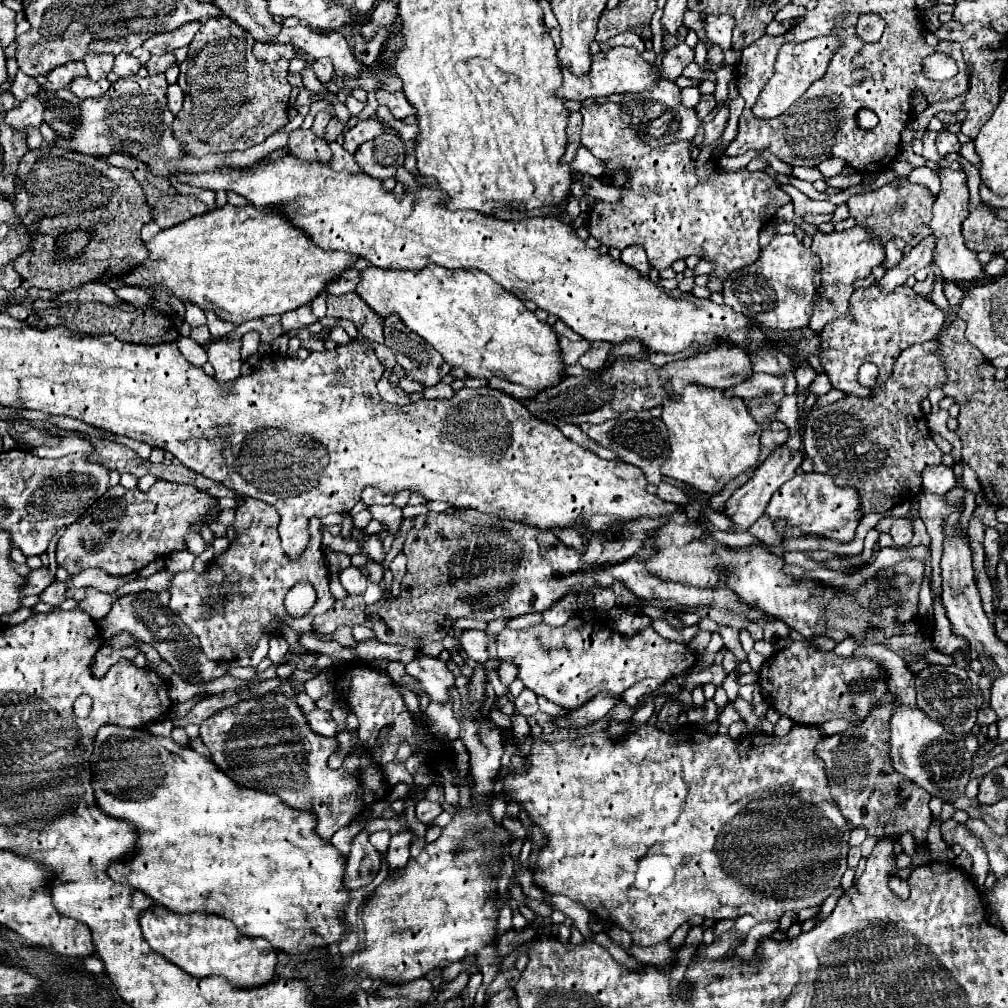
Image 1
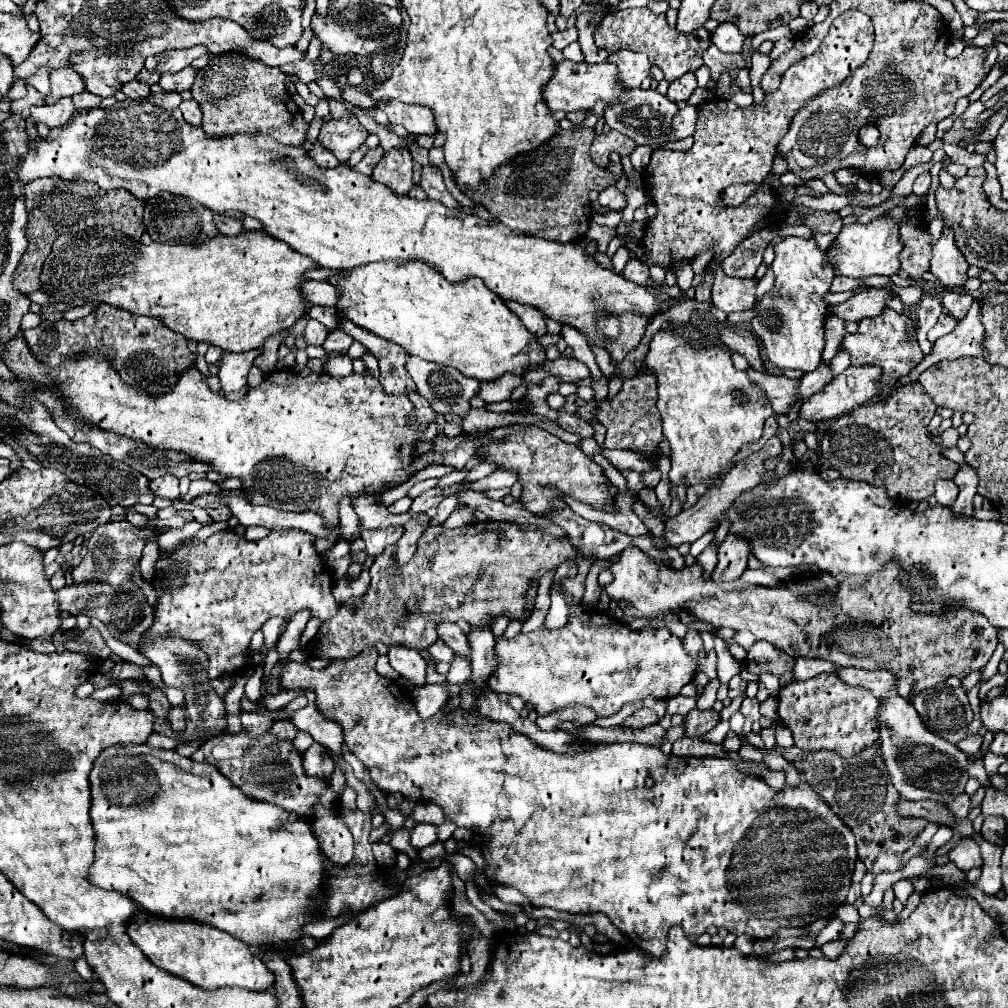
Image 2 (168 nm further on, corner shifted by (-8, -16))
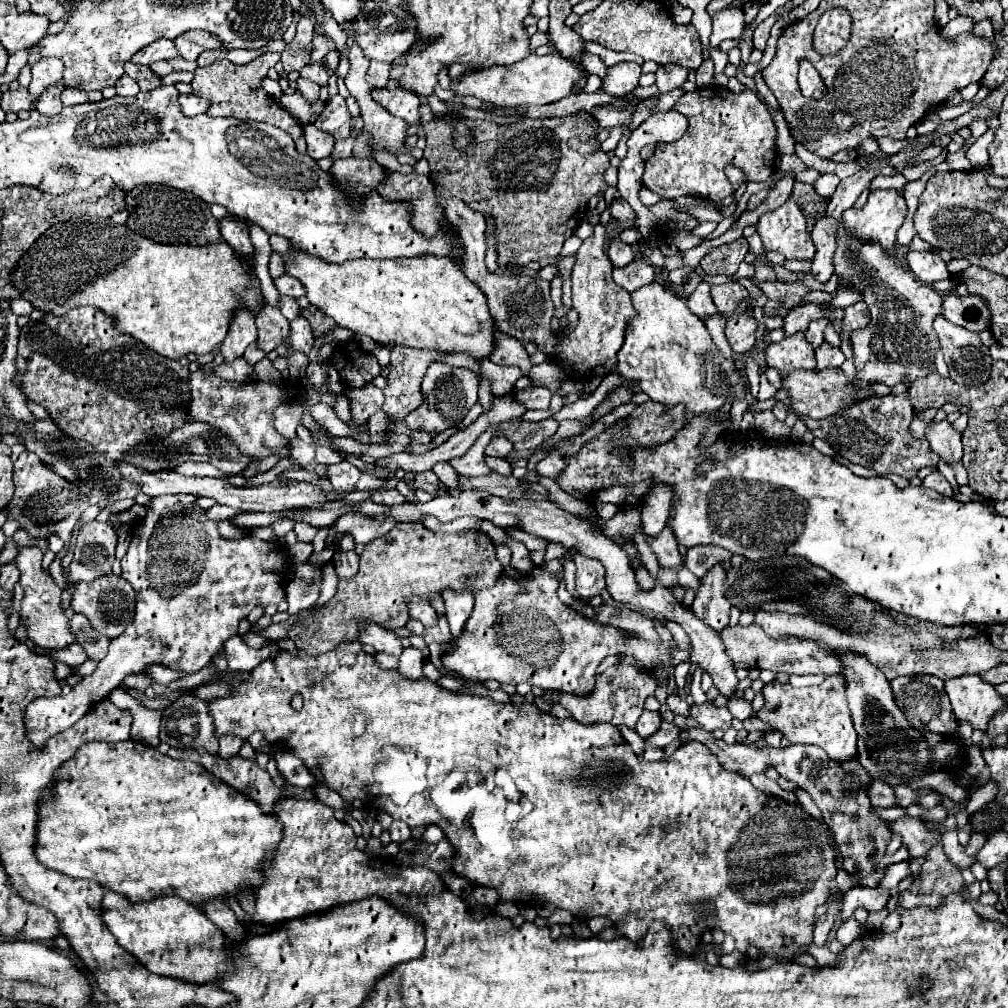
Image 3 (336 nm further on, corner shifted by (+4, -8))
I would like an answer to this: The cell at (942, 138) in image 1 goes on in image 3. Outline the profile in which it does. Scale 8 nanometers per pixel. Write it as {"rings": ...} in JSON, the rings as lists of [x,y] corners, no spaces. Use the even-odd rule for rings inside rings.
{"rings":[[[987,130],[975,144],[971,144],[967,148],[967,158],[971,160],[971,164],[981,164],[981,166],[987,166],[989,164],[987,148],[993,142],[993,136],[995,136],[995,132],[993,130]]]}

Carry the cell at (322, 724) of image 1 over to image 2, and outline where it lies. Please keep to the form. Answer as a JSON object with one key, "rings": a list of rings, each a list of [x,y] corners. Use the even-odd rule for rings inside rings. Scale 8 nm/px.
{"rings":[[[311,744],[311,748],[303,754],[303,766],[311,776],[323,776],[323,778],[331,778],[331,772],[335,768],[333,762],[333,754],[321,746],[321,744]]]}

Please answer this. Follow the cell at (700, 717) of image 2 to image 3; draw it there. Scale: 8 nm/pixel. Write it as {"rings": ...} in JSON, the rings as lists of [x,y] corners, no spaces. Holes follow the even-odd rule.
{"rings":[[[713,704],[691,706],[691,718],[695,718],[705,730],[727,730],[731,728],[731,712],[727,708],[715,708]]]}

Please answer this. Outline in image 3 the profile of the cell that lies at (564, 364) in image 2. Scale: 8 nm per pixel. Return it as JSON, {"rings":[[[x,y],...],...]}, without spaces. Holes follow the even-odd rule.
{"rings":[[[495,332],[495,348],[489,356],[493,364],[503,364],[503,366],[519,366],[523,374],[527,376],[531,370],[529,354],[525,352],[523,344],[519,340],[511,340],[503,332]]]}

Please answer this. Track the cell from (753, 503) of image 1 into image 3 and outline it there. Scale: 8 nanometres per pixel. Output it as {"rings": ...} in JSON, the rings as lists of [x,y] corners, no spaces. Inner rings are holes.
{"rings":[[[715,564],[701,580],[699,592],[691,606],[691,612],[715,632],[721,632],[729,624],[731,602],[725,598],[725,584],[725,568],[723,564]]]}

